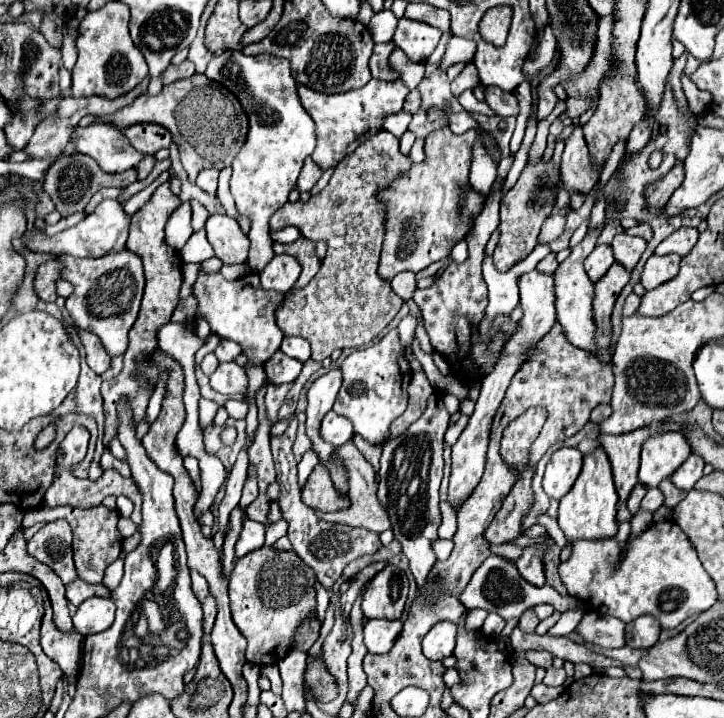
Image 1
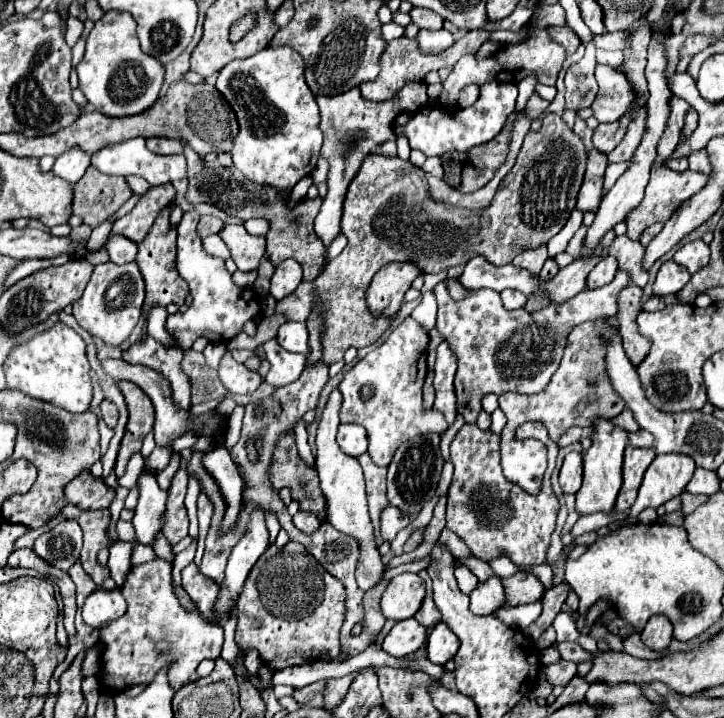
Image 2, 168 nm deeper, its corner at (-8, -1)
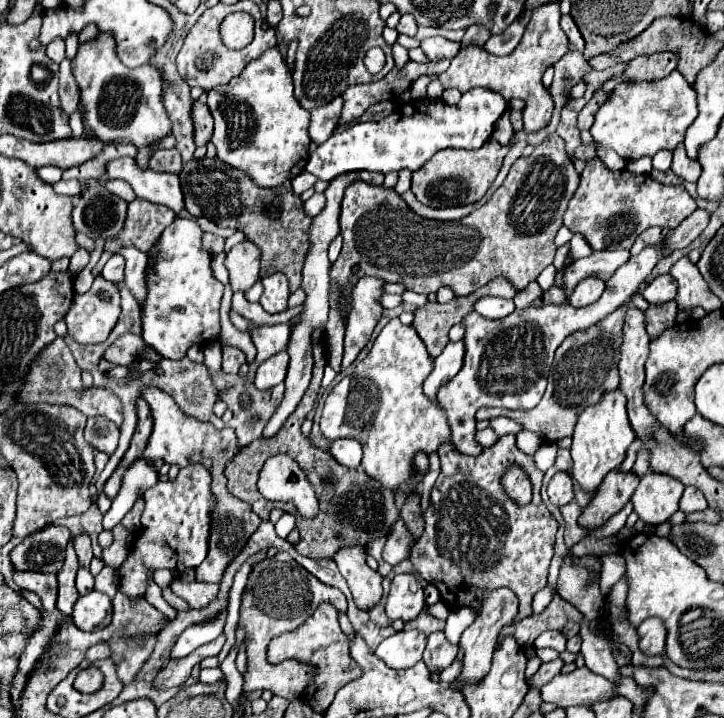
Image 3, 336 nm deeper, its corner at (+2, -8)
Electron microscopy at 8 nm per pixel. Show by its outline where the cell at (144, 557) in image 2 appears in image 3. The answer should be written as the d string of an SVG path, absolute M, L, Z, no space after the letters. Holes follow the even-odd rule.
M167 587L167 589L163 589L163 599L165 599L165 601L167 601L175 611L179 611L179 613L181 613L181 611L187 611L187 607L189 607L189 605L187 605L187 601L185 601L185 599L181 599L181 597L177 597L175 593L171 593L171 589L169 589L169 587Z

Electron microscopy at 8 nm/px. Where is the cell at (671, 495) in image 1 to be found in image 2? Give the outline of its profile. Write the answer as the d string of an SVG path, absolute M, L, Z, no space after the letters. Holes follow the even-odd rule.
M683 490L681 494L681 502L683 502L683 514L691 514L699 504L703 504L707 500L707 496L701 496L701 494L691 494L687 490Z

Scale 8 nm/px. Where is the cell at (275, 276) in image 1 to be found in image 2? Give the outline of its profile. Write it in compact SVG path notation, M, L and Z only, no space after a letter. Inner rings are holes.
M283 260L271 278L269 292L275 300L281 300L281 298L289 296L291 292L295 292L295 288L301 284L301 280L303 280L303 270L301 270L299 262Z

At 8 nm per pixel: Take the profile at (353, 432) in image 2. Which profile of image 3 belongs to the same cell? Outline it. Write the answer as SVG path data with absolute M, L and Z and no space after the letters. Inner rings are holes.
M337 439L331 443L331 455L345 467L357 469L361 465L361 443L353 439Z

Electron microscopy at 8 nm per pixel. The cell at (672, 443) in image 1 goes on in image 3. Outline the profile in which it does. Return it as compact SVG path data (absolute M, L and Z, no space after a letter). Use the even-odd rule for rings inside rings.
M647 473L631 501L635 513L649 525L661 525L679 509L679 499L683 495L683 483L661 473Z

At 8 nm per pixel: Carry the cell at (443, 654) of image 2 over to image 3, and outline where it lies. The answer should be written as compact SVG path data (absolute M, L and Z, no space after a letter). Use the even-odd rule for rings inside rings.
M437 631L437 633L431 633L427 637L427 647L425 647L425 653L423 653L423 661L425 665L429 667L431 673L441 673L443 669L447 669L455 657L457 657L457 645L451 645L447 639L445 639L445 633Z

